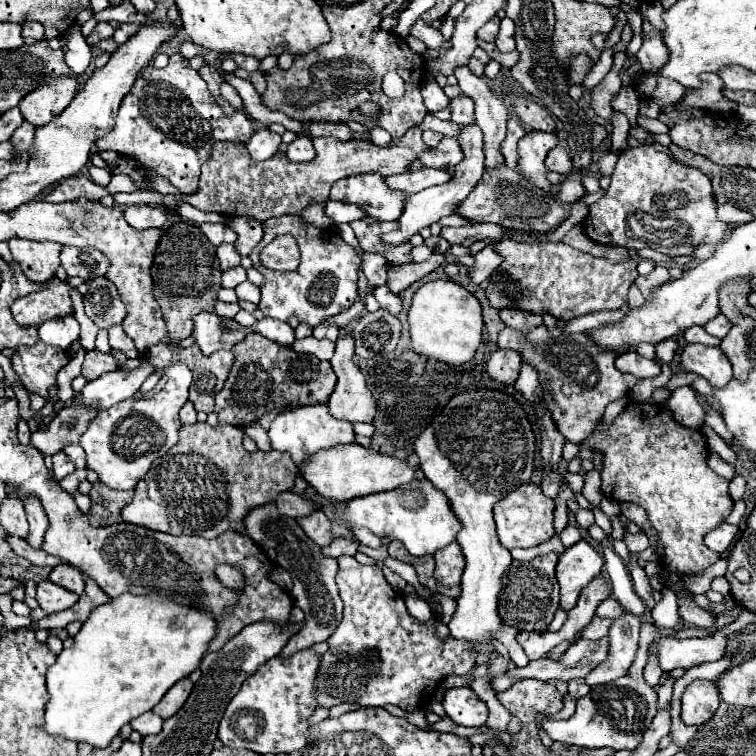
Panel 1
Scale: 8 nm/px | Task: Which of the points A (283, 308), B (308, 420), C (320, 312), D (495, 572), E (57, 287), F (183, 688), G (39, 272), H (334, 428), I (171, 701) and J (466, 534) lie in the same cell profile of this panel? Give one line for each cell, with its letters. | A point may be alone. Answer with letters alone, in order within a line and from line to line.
A C
B H
D J
E
F I
G

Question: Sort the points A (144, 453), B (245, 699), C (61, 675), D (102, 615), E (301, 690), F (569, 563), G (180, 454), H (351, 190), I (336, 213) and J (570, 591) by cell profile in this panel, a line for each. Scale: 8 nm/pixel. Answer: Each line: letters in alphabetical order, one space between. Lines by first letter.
A
B E
C D
F J
G
H
I

